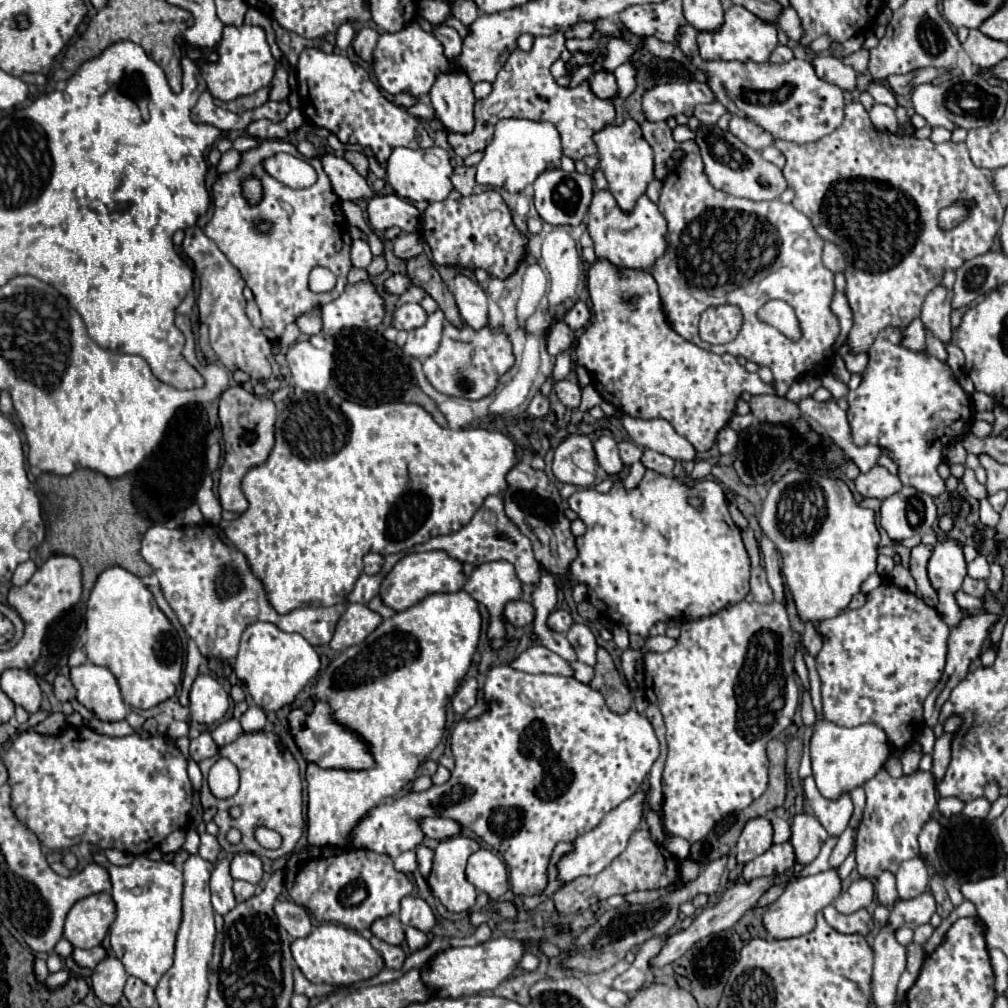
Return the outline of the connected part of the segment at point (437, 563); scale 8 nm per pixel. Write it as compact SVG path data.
M434 550L434 552L414 552L404 556L392 570L390 574L382 580L382 588L380 588L380 596L384 600L386 606L394 608L396 612L402 612L410 606L414 606L416 602L420 602L422 598L430 596L430 594L438 594L438 592L456 592L464 586L466 582L466 574L462 570L462 562L456 562L456 558L450 558L448 554L444 554L442 550Z

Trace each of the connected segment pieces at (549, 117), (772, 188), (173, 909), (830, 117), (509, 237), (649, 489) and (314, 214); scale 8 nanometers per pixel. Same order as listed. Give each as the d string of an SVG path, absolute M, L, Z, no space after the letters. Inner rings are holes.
M558 31L550 36L538 36L530 52L512 52L504 68L498 72L496 82L492 84L492 94L476 102L476 126L470 134L448 132L448 142L458 156L468 156L476 150L484 150L494 136L494 126L502 118L528 118L528 120L546 120L556 126L562 138L564 154L572 160L580 160L586 154L596 156L598 148L592 136L608 124L614 124L614 106L610 100L600 100L592 94L590 84L582 82L578 88L568 90L560 88L550 74L550 64L560 58L564 50L564 32Z
M700 126L700 130L696 132L696 144L700 146L700 156L704 160L706 174L712 186L726 194L758 202L758 200L774 200L788 188L786 178L778 166L766 162L760 156L760 152L748 148L734 134L724 132L718 126Z
M102 850L94 852L92 858L108 868L112 880L116 920L110 926L110 946L130 976L154 988L174 958L176 932L182 920L182 870L146 856L136 856L130 866L120 868L110 864Z
M690 24L680 28L678 34L678 46L684 50L684 54L696 64L700 70L706 72L708 80L712 84L718 84L724 88L724 92L730 96L730 100L736 104L738 110L746 114L754 124L762 126L766 132L774 136L774 140L790 140L796 144L816 142L822 136L834 132L844 118L844 92L828 84L826 80L820 80L808 60L796 60L792 58L786 64L756 64L756 62L704 62L698 56L698 44L694 42L694 28ZM782 86L790 86L790 94L786 100L776 100L776 92Z
M486 190L468 198L446 198L432 202L424 210L424 224L420 230L424 242L432 250L436 264L460 266L464 270L482 268L492 278L508 278L516 272L526 256L526 236L514 226L512 214L496 190Z
M646 470L640 486L634 490L624 490L622 480L616 480L608 494L582 488L568 498L568 506L586 524L586 534L576 538L578 558L572 562L568 578L572 584L588 584L588 600L598 612L624 626L630 634L646 638L656 622L716 614L724 606L742 602L750 590L750 558L742 544L740 528L730 518L724 490L714 480L682 484L676 478ZM688 496L700 498L700 506L690 506Z
M262 140L256 148L242 152L238 168L228 174L220 174L214 182L214 214L204 228L204 234L216 242L216 246L226 254L232 266L240 270L246 286L252 290L264 320L262 332L268 340L278 340L286 324L294 322L300 314L336 300L344 292L346 276L352 268L350 224L342 212L340 198L332 190L332 184L322 170L320 160L306 158L306 162L318 174L316 184L304 190L292 190L262 168L262 162L276 152L288 152L296 158L304 158L296 146L286 140ZM248 176L262 180L264 198L258 206L250 206L242 196L240 182ZM262 220L270 224L268 232L260 232L256 228L256 224ZM314 266L324 266L338 276L338 282L330 292L314 294L308 290L308 274Z

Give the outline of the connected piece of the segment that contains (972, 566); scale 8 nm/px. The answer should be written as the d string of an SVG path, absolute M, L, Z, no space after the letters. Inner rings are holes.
M978 554L978 556L968 564L968 576L986 580L986 578L988 578L988 574L990 574L990 564L988 564L988 560L986 560L984 556L980 556L980 554Z

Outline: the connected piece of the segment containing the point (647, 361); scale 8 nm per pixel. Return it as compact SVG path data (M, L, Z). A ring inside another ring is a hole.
M596 260L588 270L588 292L594 310L594 322L578 338L576 356L592 374L592 384L600 396L614 408L634 418L664 418L674 430L684 436L698 452L706 452L716 444L716 434L726 426L736 410L736 400L742 392L772 394L772 386L764 384L758 374L746 372L744 366L732 354L714 354L686 342L678 336L662 310L656 280L650 272L638 272L628 268L616 268L608 260Z

